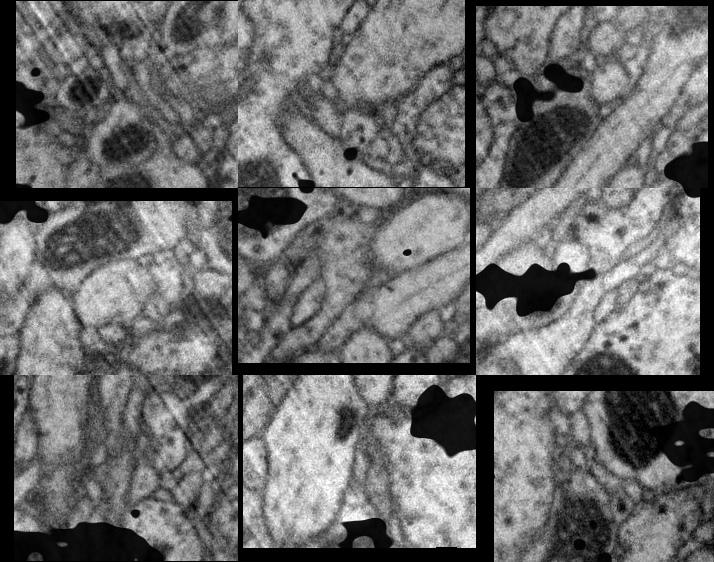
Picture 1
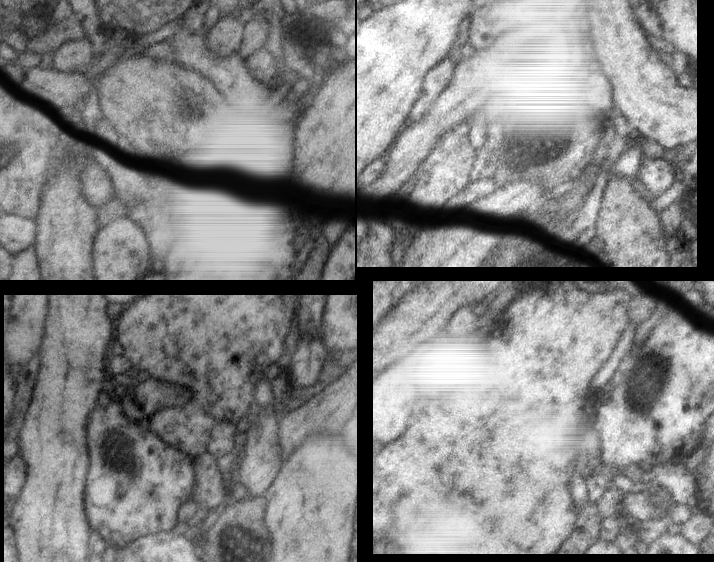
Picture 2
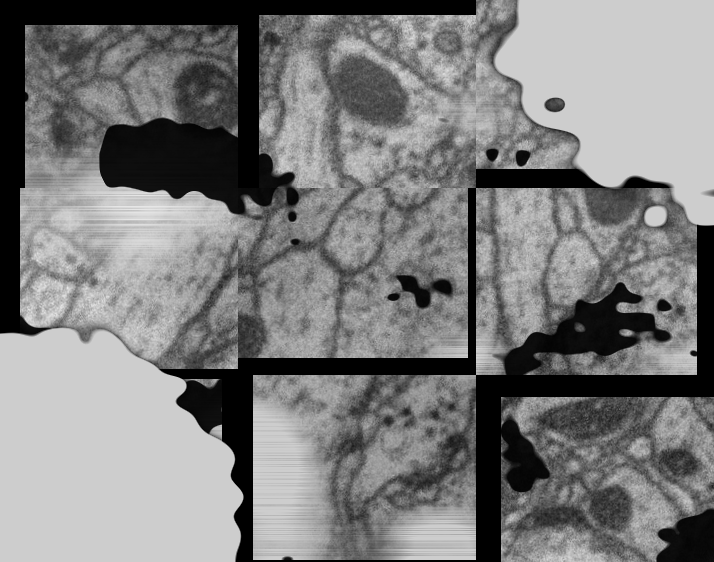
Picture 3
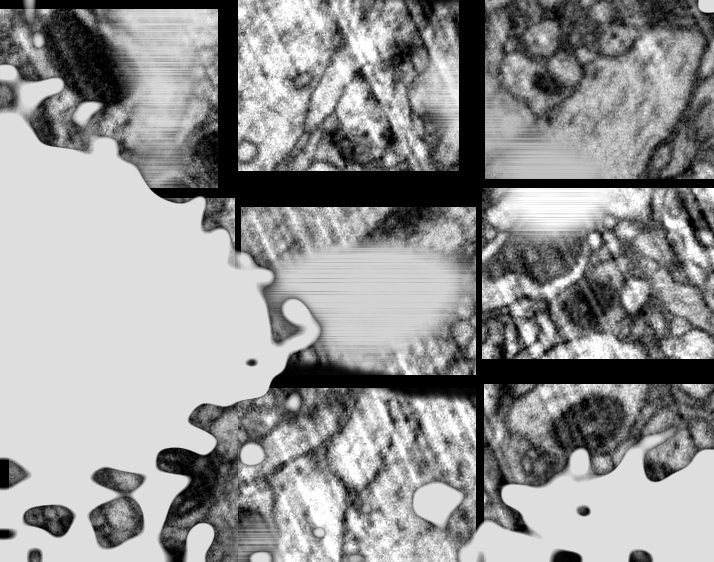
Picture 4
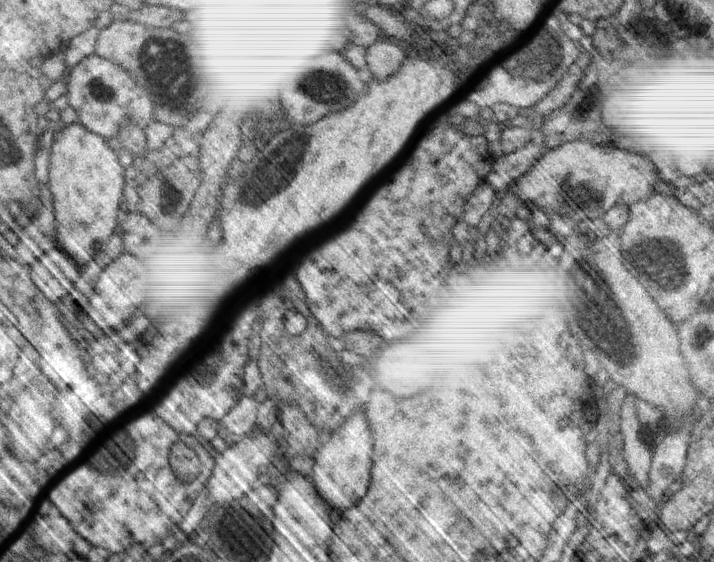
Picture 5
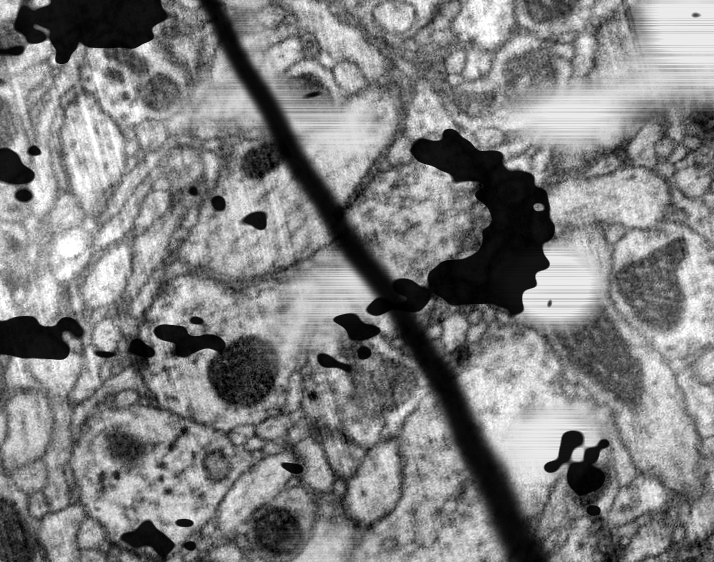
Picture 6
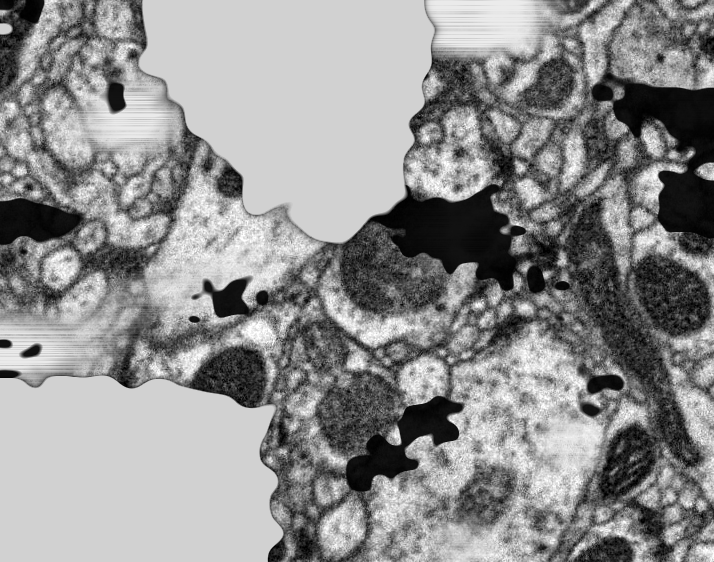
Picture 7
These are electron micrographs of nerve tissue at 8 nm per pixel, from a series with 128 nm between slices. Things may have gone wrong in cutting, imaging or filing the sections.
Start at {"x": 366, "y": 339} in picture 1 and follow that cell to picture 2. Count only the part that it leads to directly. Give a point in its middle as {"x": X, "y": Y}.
{"x": 388, "y": 405}

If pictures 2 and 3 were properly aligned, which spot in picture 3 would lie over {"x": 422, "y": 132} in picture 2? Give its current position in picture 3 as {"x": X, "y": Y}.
{"x": 232, "y": 299}

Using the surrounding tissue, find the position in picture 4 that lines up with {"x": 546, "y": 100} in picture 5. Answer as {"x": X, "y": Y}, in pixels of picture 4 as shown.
{"x": 562, "y": 295}

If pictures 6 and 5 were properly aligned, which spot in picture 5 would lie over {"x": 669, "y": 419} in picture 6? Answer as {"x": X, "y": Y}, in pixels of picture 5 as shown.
{"x": 689, "y": 402}

